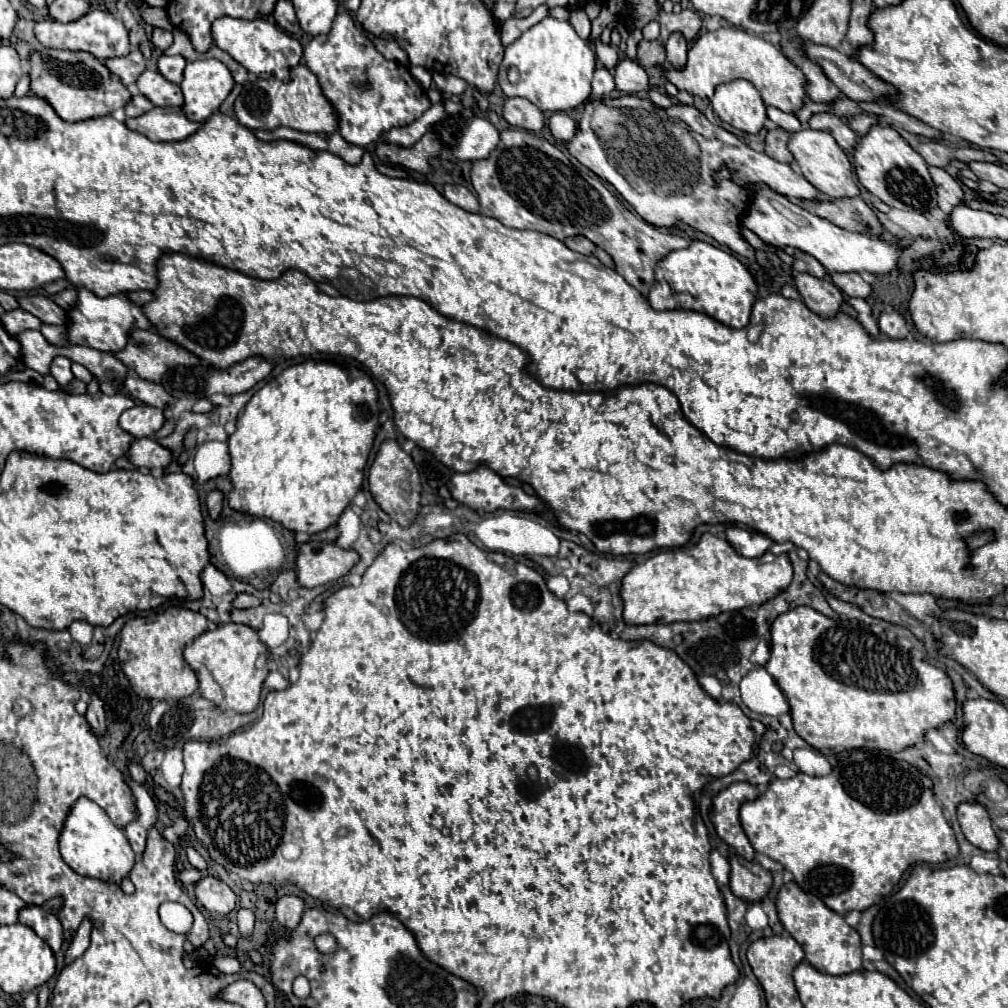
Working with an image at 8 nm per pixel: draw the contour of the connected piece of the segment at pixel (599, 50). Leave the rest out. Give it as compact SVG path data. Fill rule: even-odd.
M600 40L594 42L596 44L596 56L598 60L608 68L608 70L614 70L616 62L618 62L618 50L612 48L610 44L602 44Z

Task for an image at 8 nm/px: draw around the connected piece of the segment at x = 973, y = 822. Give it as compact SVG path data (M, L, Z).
M972 802L960 804L958 822L960 822L960 828L962 828L964 836L968 838L968 842L972 842L976 848L980 848L984 852L996 852L1000 848L1000 838L994 832L992 820L990 820L988 812L984 810L984 806L972 804Z

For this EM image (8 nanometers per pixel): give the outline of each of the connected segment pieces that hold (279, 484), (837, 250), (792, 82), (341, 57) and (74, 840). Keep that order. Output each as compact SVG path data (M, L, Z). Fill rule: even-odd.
M306 360L302 364L290 366L286 368L280 376L276 376L274 380L270 380L268 384L264 384L246 404L242 416L236 422L236 430L234 434L228 438L228 448L230 448L230 458L232 458L232 468L230 468L230 480L232 480L232 492L228 496L228 504L230 508L238 510L238 512L246 512L258 518L270 518L274 522L280 522L286 530L290 532L306 532L306 534L318 534L330 526L336 524L336 520L340 518L340 514L348 508L348 504L352 502L352 498L356 496L356 492L362 486L364 480L364 466L378 430L378 398L376 398L376 388L370 380L370 376L364 370L358 368L340 368L338 364L330 364L330 362L316 362L316 360Z
M752 184L750 192L754 192L754 200L748 212L742 218L742 224L750 228L760 240L784 248L792 246L812 254L828 272L870 272L870 274L890 274L902 256L902 246L896 240L872 238L860 232L848 232L844 228L834 226L832 222L818 218L800 206L794 206L786 196L772 192L762 184Z
M720 28L716 32L700 34L690 44L686 68L684 70L670 68L666 76L678 90L686 90L702 98L704 96L710 98L718 84L744 78L758 88L766 106L772 106L790 114L796 114L808 98L806 96L808 80L804 78L804 72L798 66L792 66L792 62L784 58L780 48L776 48L774 44L758 36L748 34L746 30L736 30L736 28Z
M348 12L334 18L328 34L314 36L308 42L304 48L304 64L318 78L322 94L338 116L338 134L360 148L376 144L390 128L412 124L432 106L424 88L412 78L408 66L386 60Z
M78 798L60 832L58 838L60 844L60 854L64 858L64 862L78 874L82 876L90 876L90 878L98 878L98 880L106 880L106 882L114 882L120 884L122 878L126 878L130 874L130 870L134 868L134 852L130 848L130 842L124 834L124 830L120 830L110 816L90 798Z

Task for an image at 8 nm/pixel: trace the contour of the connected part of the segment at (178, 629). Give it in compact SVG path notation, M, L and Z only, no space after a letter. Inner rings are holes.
M170 606L155 620L140 616L130 618L120 632L118 660L124 674L128 674L132 690L148 700L178 700L194 694L198 690L198 680L182 652L188 642L206 632L206 626L208 620L202 614L178 606Z

